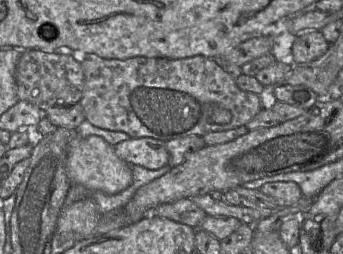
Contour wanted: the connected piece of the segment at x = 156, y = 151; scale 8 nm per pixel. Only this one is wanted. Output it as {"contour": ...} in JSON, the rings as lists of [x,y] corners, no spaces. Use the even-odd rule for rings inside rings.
{"contour":[[[151,137],[130,138],[114,146],[116,155],[130,165],[157,170],[169,164],[165,141]]]}

